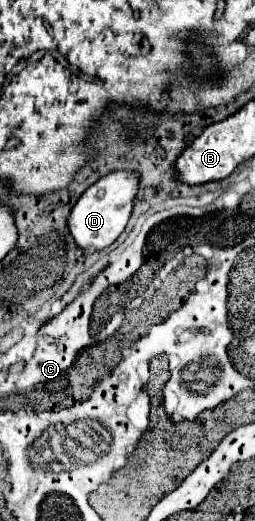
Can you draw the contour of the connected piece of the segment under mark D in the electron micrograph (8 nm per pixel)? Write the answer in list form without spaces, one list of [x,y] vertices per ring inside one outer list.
[[[129,170],[111,172],[103,176],[99,182],[95,182],[93,186],[89,186],[83,192],[83,196],[77,200],[77,204],[73,206],[71,216],[69,216],[69,230],[75,236],[77,246],[81,250],[87,246],[93,246],[95,250],[103,250],[111,246],[119,238],[119,234],[125,230],[131,218],[137,192],[139,192],[139,174],[129,172]]]

